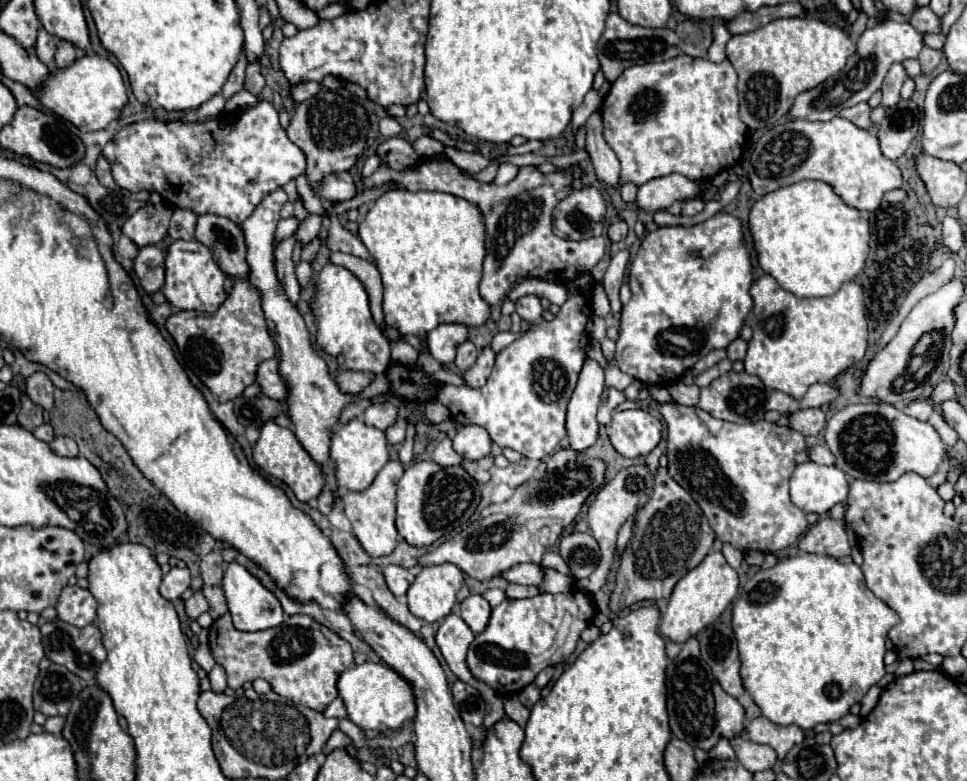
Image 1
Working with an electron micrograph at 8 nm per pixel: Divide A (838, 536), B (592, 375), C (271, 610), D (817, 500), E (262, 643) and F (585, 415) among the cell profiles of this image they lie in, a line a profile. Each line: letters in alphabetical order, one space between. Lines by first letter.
A
B F
C
D
E

